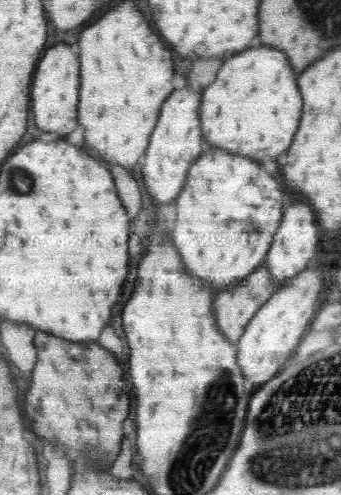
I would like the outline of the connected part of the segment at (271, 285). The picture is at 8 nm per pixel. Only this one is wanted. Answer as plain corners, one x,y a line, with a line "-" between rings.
266,264
256,268
252,274
242,278
234,288
220,290
214,295
212,310
216,318
216,326
232,343
237,343
238,339
244,334
245,326
250,322
256,311
268,301
272,294
276,292
277,286
274,278
270,276

